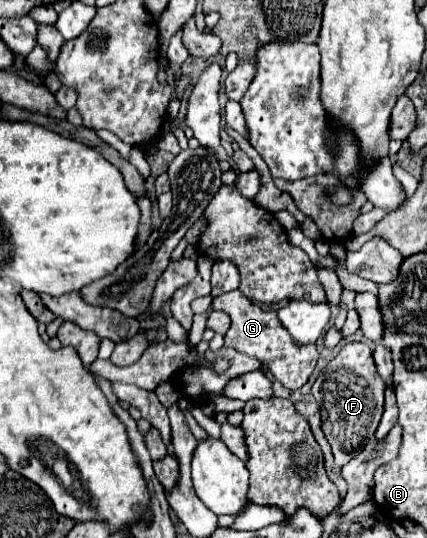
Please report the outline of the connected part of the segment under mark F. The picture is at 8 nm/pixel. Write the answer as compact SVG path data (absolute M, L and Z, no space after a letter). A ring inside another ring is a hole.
M349 342L327 364L325 374L319 374L313 384L313 398L321 408L321 422L327 442L331 444L335 464L345 466L365 438L371 438L383 414L385 384L375 370L371 348L367 342Z

